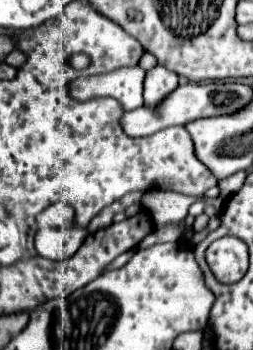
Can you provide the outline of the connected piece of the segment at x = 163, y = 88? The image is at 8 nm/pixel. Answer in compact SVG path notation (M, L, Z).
M162 65L152 67L146 73L144 81L144 103L146 105L156 105L160 103L170 91L178 87L178 75L174 71L168 71Z

